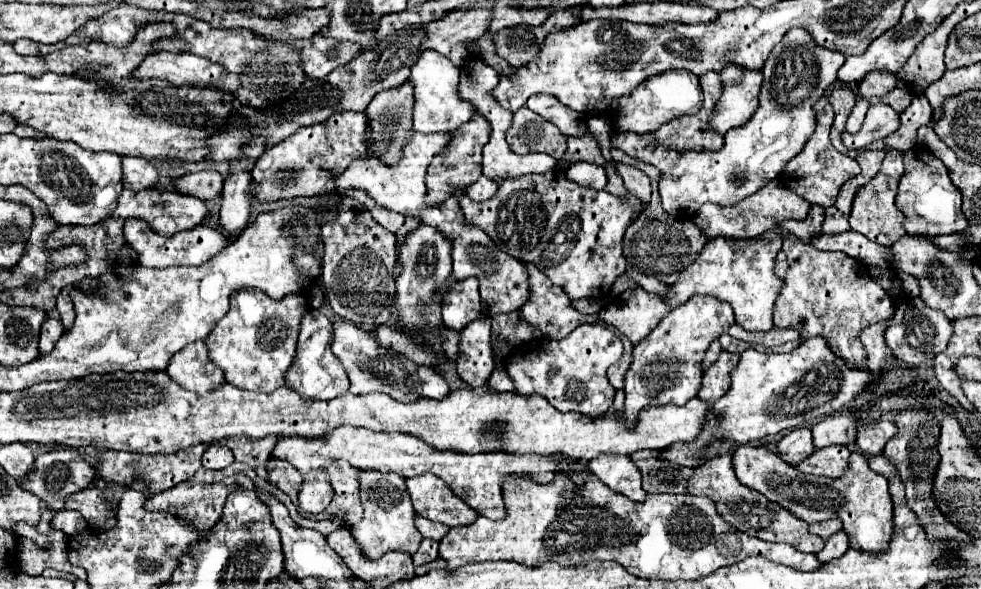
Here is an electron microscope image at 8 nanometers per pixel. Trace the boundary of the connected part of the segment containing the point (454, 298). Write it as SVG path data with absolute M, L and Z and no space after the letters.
M466 278L448 286L442 298L442 318L448 328L462 330L468 322L480 316L480 294L478 280Z

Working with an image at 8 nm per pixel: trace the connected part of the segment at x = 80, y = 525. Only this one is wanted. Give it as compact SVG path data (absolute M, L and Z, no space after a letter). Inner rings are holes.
M62 510L56 512L52 518L52 528L62 530L66 536L74 536L89 530L89 524L84 520L80 512L74 510Z

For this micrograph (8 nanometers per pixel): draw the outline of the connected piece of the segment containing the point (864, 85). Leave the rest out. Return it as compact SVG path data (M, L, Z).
M868 72L866 78L858 82L858 94L864 98L882 96L896 86L896 76L892 72Z

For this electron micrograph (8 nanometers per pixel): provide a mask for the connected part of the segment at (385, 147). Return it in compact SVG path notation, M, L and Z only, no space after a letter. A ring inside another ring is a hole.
M406 82L404 86L398 86L398 88L380 92L366 108L370 140L374 140L370 152L374 156L378 156L388 166L394 166L394 164L398 164L402 160L402 146L408 142L408 136L414 132L414 128L412 128L414 106L406 106L406 96L410 96L410 100L414 96L414 90L412 90L410 82Z

